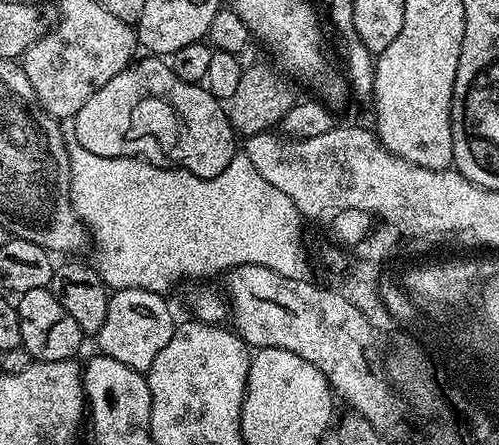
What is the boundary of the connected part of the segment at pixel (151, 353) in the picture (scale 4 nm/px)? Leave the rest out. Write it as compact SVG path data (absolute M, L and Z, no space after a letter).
M142 288L116 289L109 297L107 319L95 337L96 351L107 358L115 358L115 362L123 362L123 366L131 366L139 373L148 373L151 362L155 362L155 358L159 355L159 350L163 350L163 346L167 346L167 342L171 342L171 334L175 327L173 312L165 300L168 299L162 293L151 290L143 290Z

